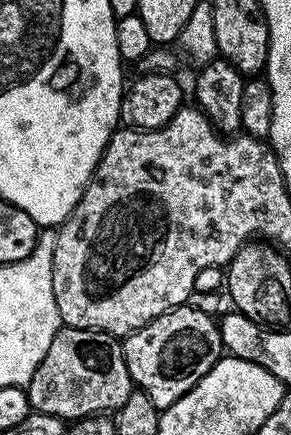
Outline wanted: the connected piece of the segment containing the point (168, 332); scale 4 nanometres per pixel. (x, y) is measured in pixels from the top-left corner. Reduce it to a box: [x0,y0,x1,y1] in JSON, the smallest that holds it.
[122,307,225,410]

